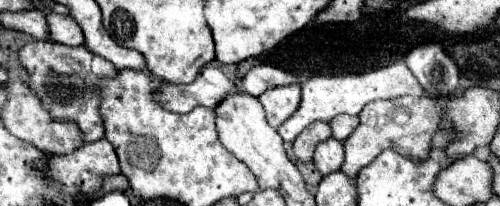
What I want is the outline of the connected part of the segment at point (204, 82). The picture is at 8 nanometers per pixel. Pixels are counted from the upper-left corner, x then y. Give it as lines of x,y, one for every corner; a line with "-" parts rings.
204,66
192,84
160,84
158,100
172,112
186,114
196,106
216,108
238,86
214,66

